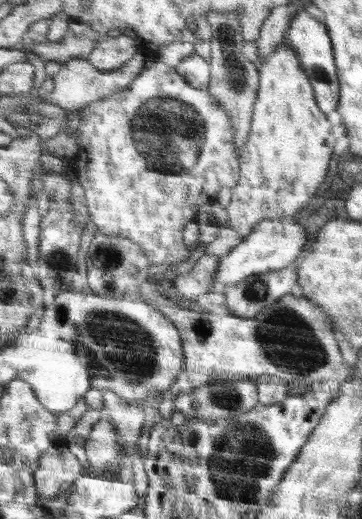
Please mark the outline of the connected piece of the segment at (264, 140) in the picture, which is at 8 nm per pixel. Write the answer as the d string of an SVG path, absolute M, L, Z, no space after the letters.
M285 37L275 52L258 67L261 72L261 83L258 98L254 104L251 138L247 138L247 146L241 152L241 158L239 158L239 162L243 162L241 176L238 178L238 184L232 189L231 203L226 208L228 225L242 238L249 236L261 221L295 217L295 212L299 208L307 206L309 198L317 192L327 172L329 160L333 156L333 146L336 145L336 140L343 131L333 126L319 110L309 77L302 69L296 50L285 42Z

